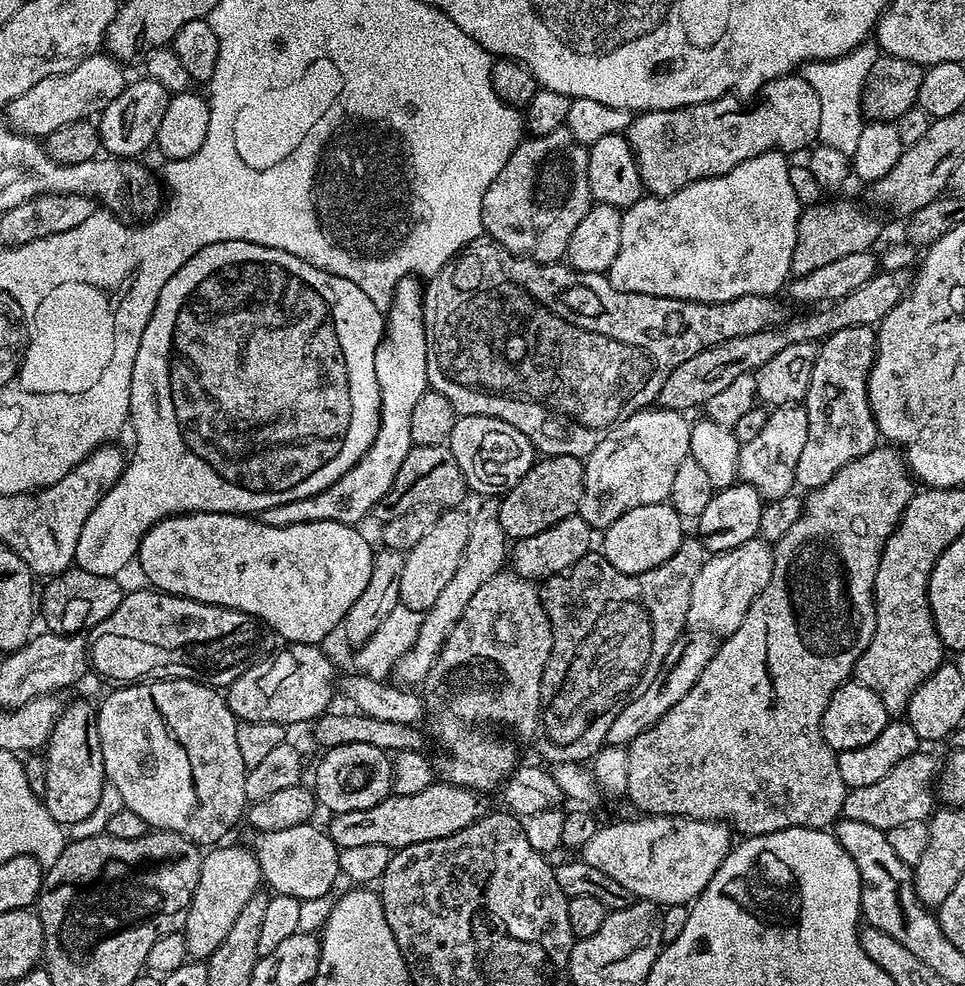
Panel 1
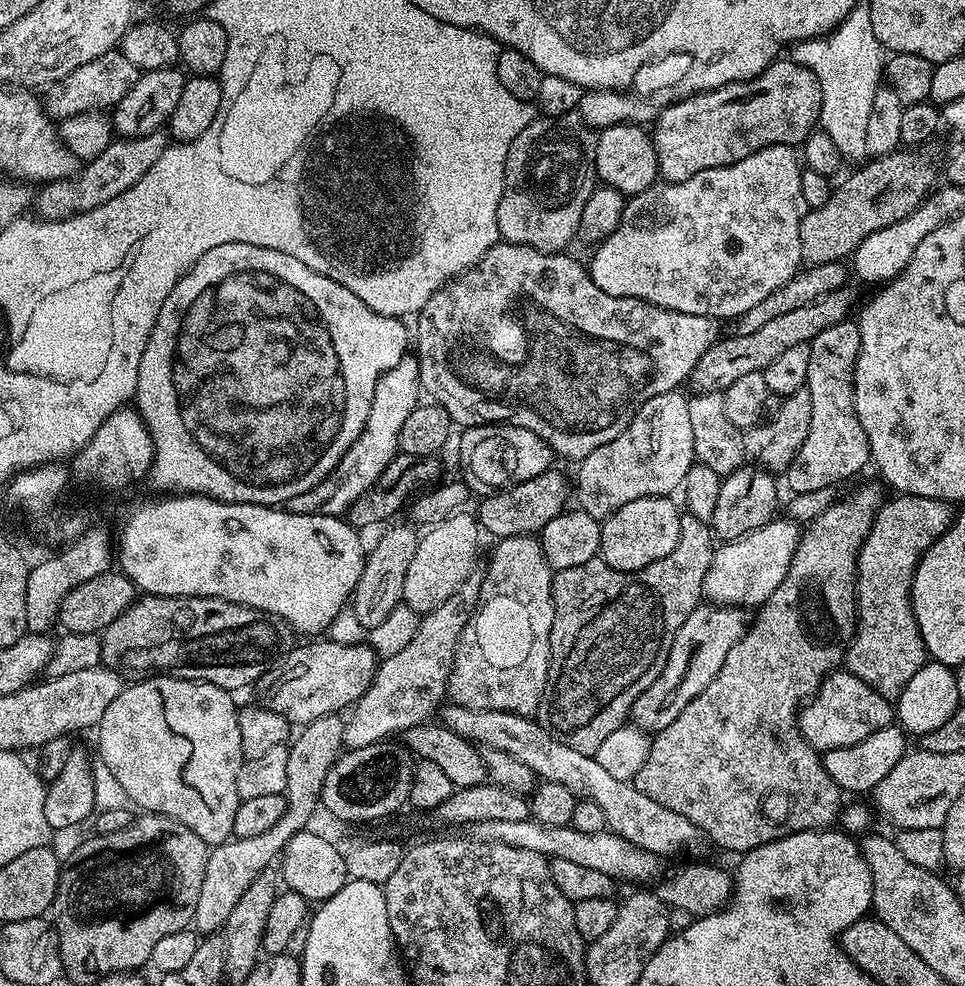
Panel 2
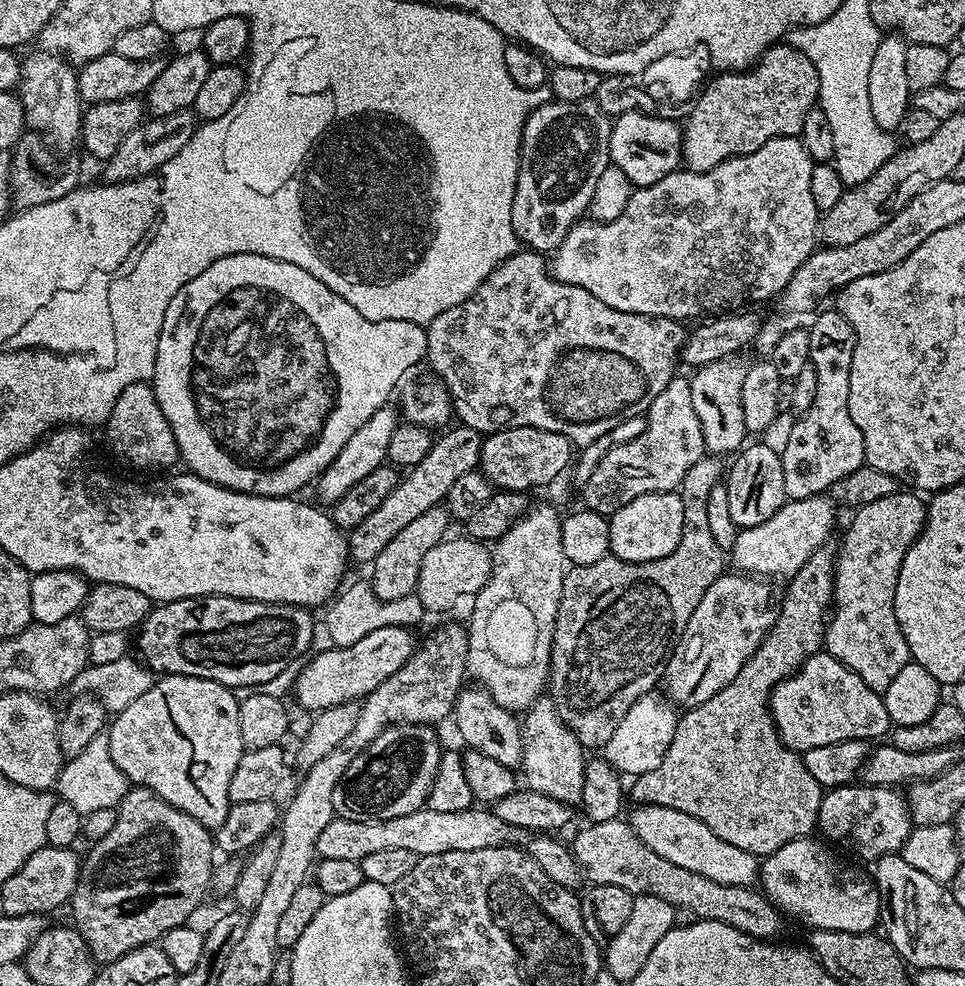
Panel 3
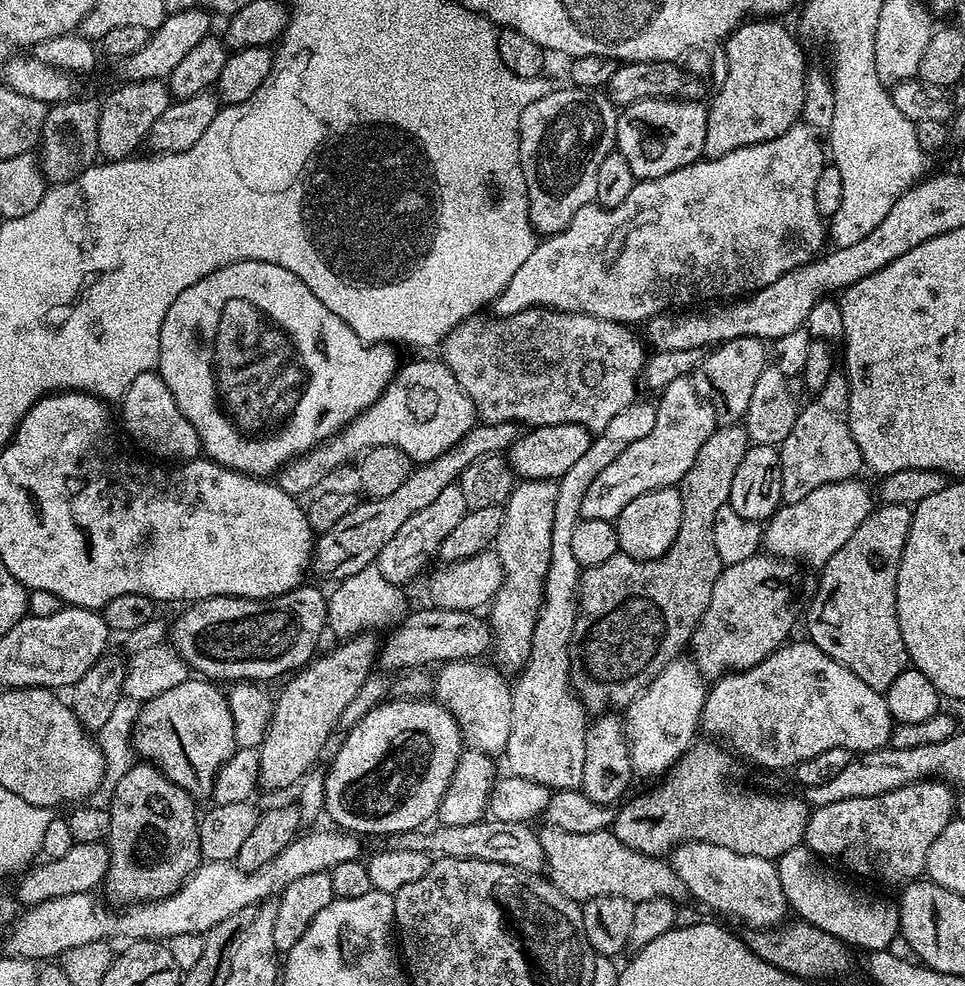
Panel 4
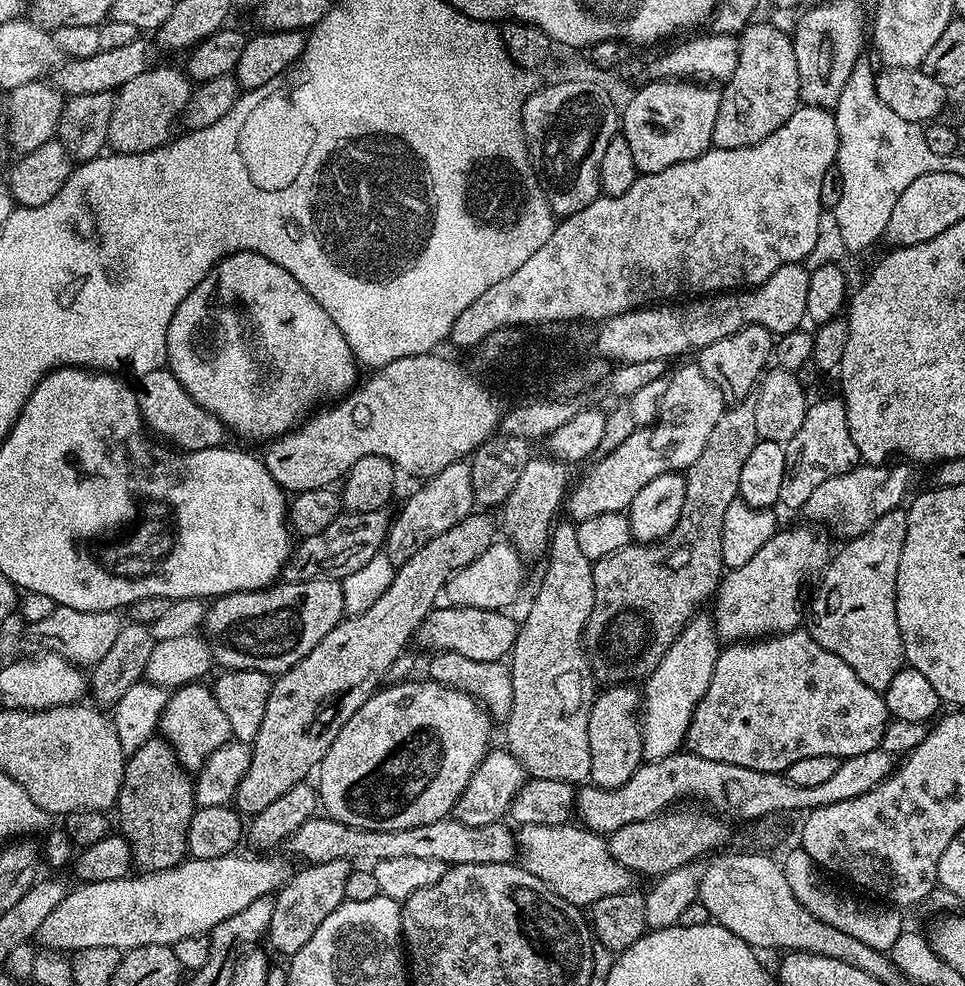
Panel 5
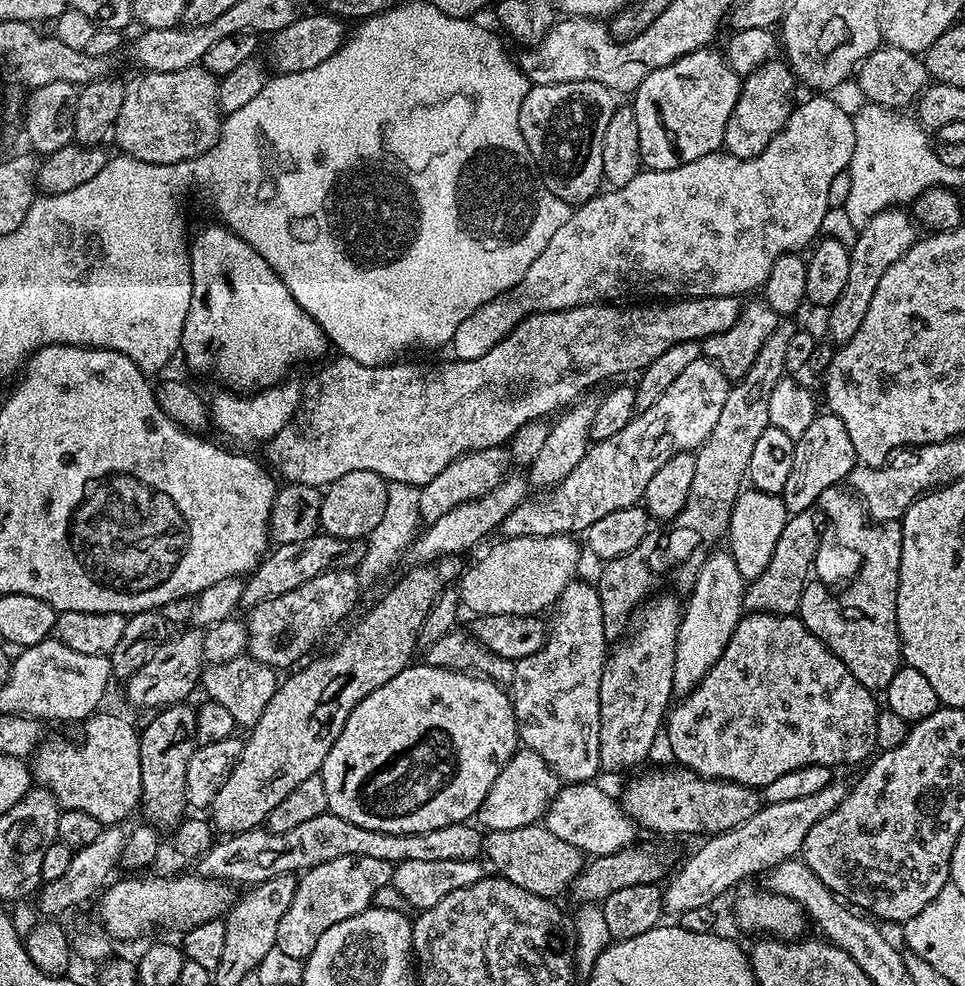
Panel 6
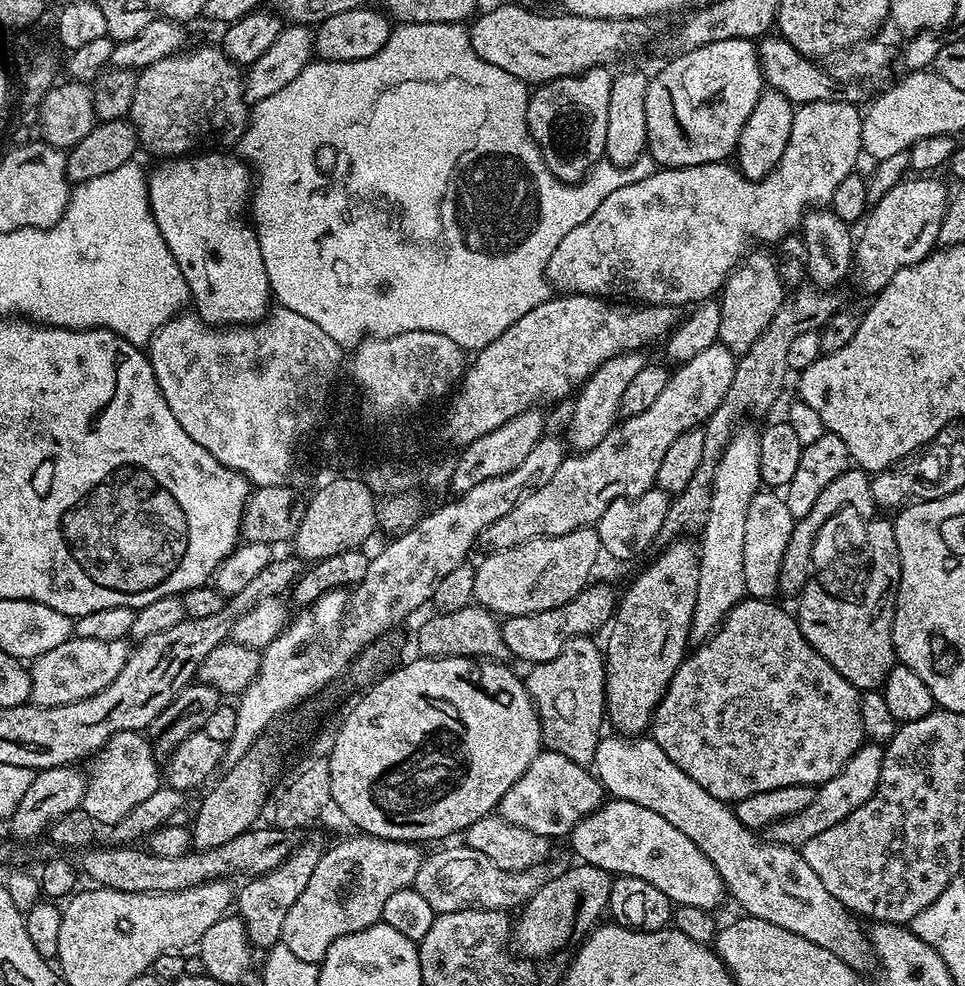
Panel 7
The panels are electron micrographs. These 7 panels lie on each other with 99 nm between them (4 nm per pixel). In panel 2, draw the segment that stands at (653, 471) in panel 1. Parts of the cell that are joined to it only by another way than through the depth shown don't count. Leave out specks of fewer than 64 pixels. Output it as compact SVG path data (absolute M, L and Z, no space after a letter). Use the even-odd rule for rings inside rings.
M677 390L658 394L646 401L637 410L635 418L629 422L624 431L617 432L612 440L598 446L591 453L579 461L580 473L574 476L574 496L580 499L579 511L590 514L595 520L603 521L610 514L614 514L626 502L634 502L638 498L651 496L673 495L672 491L679 489L686 478L686 470L697 463L694 450L694 430L690 430L689 397L683 396L683 391Z

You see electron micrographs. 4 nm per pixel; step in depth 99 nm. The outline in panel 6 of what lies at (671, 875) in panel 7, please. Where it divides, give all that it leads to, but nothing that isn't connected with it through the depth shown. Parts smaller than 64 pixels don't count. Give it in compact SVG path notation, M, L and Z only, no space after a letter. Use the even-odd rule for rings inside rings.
M596 782L565 783L550 802L542 821L550 834L562 838L562 842L570 842L570 846L588 858L614 854L637 843L638 825L620 807L619 799L611 800L598 785Z

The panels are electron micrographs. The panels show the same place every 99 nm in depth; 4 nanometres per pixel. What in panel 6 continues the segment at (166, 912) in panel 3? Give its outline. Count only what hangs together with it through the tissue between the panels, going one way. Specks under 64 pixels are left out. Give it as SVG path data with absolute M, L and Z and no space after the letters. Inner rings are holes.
M177 702L167 705L155 713L156 716L145 728L139 729L140 761L142 762L142 790L140 791L139 811L144 812L143 819L157 829L175 829L185 819L187 808L190 808L188 791L186 790L186 766L190 766L190 758L198 747L196 734L196 708L188 702Z

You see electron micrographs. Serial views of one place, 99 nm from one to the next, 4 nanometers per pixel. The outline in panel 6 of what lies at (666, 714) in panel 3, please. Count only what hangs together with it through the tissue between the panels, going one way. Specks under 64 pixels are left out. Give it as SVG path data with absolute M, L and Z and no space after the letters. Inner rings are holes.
M716 548L707 553L703 560L692 584L688 602L686 600L683 605L675 636L672 689L678 696L692 692L714 666L729 644L740 617L744 614L743 598L746 582L734 563L732 553L724 548Z

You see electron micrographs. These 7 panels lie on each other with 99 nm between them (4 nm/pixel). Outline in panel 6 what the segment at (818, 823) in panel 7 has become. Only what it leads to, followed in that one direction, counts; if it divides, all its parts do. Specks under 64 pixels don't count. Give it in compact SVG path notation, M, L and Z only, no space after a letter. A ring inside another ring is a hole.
M833 782L818 790L818 794L806 794L806 798L765 803L757 812L750 814L746 822L725 832L709 835L705 839L708 841L681 866L680 873L663 885L665 913L673 912L673 917L679 918L684 911L715 905L715 900L723 892L730 891L739 880L755 872L767 873L782 862L799 857L806 842L806 834L810 834L814 822L826 818L830 810L842 803L845 795L845 786Z

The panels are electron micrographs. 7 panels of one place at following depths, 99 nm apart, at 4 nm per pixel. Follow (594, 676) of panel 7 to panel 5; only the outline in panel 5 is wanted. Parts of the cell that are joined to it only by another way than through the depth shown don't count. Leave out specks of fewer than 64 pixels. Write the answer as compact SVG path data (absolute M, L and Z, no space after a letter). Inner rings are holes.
M572 522L567 523L557 523L553 527L546 553L548 565L544 568L544 577L540 580L540 589L537 590L536 597L533 598L532 605L528 608L528 617L522 620L522 623L519 625L516 634L516 646L510 653L510 667L512 670L512 681L514 682L514 702L506 721L506 727L508 727L506 747L508 751L514 754L514 758L518 758L518 762L524 767L525 773L529 777L538 780L561 780L573 786L580 786L590 777L590 734L588 733L588 719L590 718L592 701L598 695L598 684L593 679L592 667L588 661L588 654L584 646L584 627L590 618L590 610L594 606L594 590L596 587L594 586L594 574L592 573L593 561L588 560L586 554L582 554L581 548L578 546L576 524Z

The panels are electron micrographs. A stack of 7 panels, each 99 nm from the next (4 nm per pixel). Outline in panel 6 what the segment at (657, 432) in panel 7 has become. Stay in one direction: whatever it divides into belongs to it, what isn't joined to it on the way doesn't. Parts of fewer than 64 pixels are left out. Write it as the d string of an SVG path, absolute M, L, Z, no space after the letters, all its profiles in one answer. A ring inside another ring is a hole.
M701 358L690 362L690 366L686 366L686 370L678 374L678 378L674 378L671 386L662 393L662 398L654 402L654 406L637 411L632 421L622 426L622 430L618 430L618 434L595 441L582 458L582 462L578 462L578 466L574 466L574 470L570 470L570 474L566 474L566 478L562 478L560 484L547 494L537 495L540 496L537 500L525 498L501 522L499 531L504 532L503 535L508 538L572 536L577 534L576 532L584 534L590 526L594 526L594 522L598 522L598 518L606 518L606 514L614 514L614 510L637 507L644 499L644 491L650 483L650 478L654 478L654 474L658 474L658 470L662 470L662 466L666 466L666 462L670 462L674 454L695 453L696 449L706 442L706 438L710 438L710 430L714 430L722 414L729 387L728 376L722 374L722 370L718 370L713 360Z

